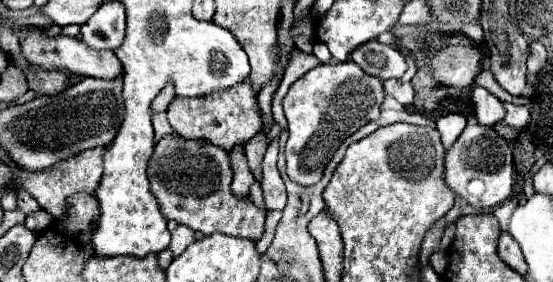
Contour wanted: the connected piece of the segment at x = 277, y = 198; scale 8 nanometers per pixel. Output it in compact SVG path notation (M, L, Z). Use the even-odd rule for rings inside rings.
M277 140L269 144L261 164L261 172L263 172L261 188L263 188L263 200L267 210L283 210L287 204L287 192L277 170Z

